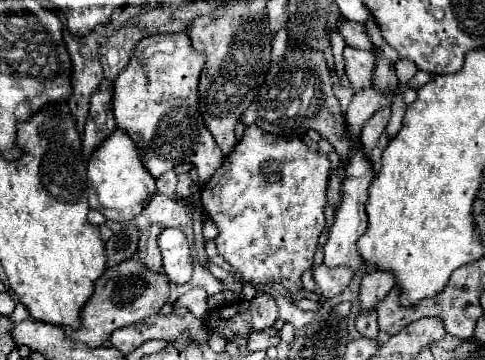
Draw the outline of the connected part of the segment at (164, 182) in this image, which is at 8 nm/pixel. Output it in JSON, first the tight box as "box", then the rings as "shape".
{"box":[156,170,178,198],"shape":[[[169,170],[163,173],[156,180],[156,189],[160,193],[165,194],[170,198],[174,198],[177,181],[178,181],[178,175],[175,173],[175,170]]]}

